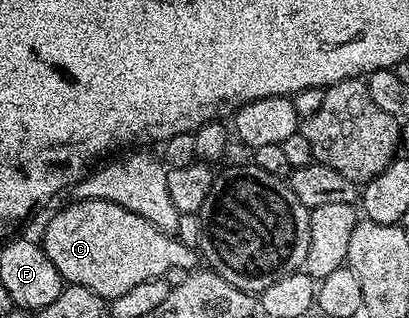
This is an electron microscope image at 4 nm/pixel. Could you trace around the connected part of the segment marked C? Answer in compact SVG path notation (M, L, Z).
M107 200L70 202L47 222L40 243L66 284L88 286L107 302L132 290L132 286L140 286L140 282L165 277L172 266L195 267L195 249L181 244L177 235L161 232L140 214Z

